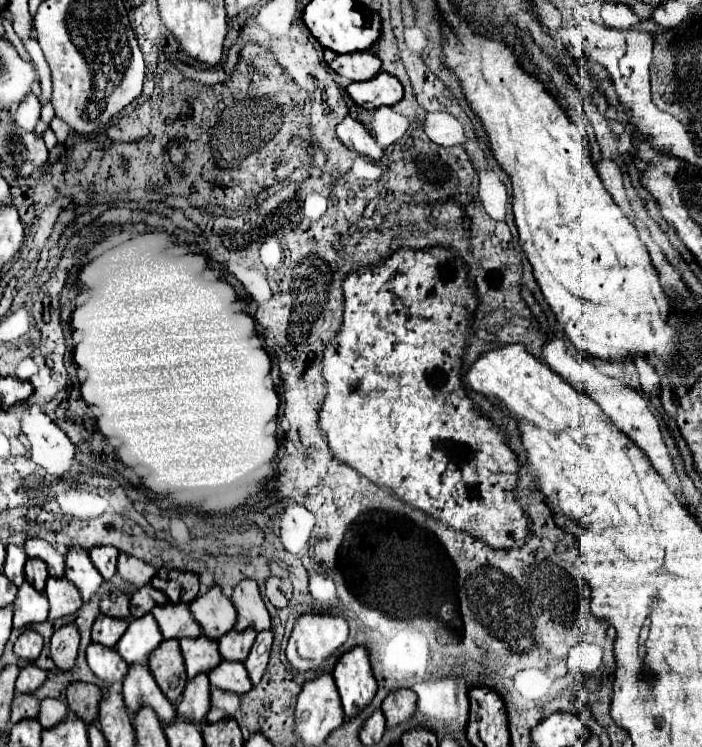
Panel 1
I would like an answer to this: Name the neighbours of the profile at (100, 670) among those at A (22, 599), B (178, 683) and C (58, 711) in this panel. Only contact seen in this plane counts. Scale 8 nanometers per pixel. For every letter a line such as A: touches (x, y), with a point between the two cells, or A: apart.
A: apart
B: apart
C: apart

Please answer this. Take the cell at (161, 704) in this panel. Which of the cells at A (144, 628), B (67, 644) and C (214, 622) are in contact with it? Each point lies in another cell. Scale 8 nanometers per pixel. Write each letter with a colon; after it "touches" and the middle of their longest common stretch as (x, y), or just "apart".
A: touches (137, 664)
B: apart
C: apart

